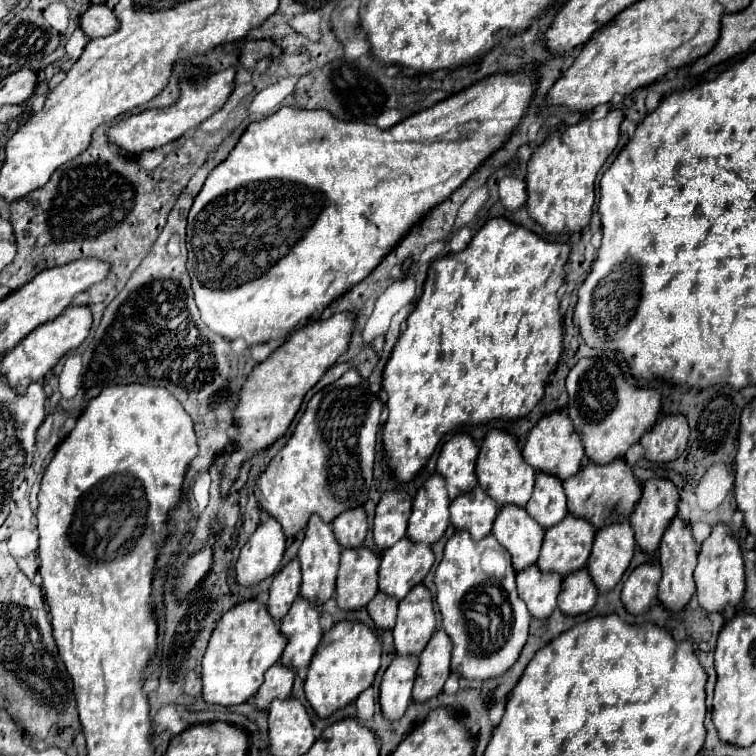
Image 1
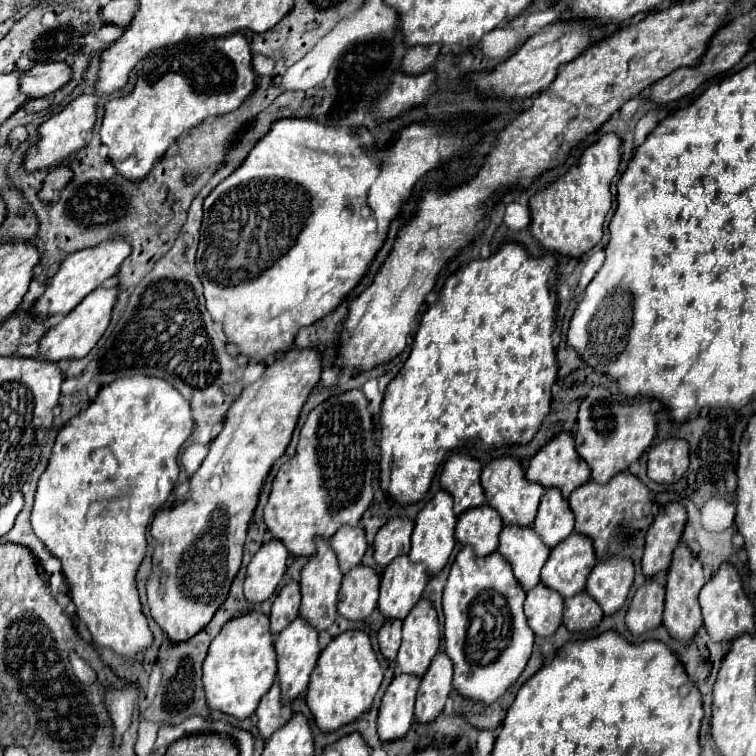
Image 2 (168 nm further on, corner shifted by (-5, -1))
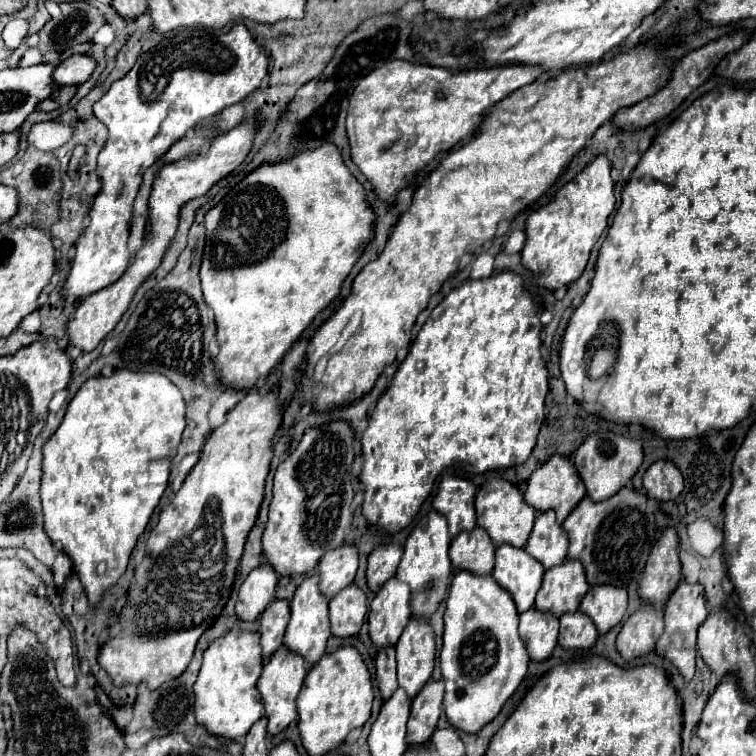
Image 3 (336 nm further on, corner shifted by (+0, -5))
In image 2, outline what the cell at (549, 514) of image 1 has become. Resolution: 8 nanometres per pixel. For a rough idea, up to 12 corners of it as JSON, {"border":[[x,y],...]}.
{"border":[[560,490],[542,496],[534,532],[548,548],[574,532],[574,514]]}

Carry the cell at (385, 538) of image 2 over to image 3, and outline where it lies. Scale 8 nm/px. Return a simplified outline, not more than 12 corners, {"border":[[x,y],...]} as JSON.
{"border":[[383,544],[369,554],[367,584],[377,592],[395,574],[403,548]]}

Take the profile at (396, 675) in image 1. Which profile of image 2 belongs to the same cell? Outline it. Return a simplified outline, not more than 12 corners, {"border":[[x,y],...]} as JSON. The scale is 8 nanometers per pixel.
{"border":[[398,674],[388,686],[378,736],[394,742],[414,722],[420,678]]}

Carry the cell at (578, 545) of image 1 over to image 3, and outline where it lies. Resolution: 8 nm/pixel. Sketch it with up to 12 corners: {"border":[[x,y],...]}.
{"border":[[567,558],[545,570],[535,608],[575,612],[589,584],[583,564]]}

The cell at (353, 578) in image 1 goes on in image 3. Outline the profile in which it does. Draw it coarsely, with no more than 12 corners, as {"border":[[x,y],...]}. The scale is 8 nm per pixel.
{"border":[[345,586],[329,602],[331,634],[361,630],[367,594]]}

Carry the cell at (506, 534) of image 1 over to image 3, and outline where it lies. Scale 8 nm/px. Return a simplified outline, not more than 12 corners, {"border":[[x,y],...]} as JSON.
{"border":[[525,548],[495,550],[493,576],[519,612],[533,606],[545,568]]}

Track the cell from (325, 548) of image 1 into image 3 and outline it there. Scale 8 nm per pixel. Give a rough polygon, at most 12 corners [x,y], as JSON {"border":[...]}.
{"border":[[319,574],[297,586],[285,646],[309,666],[331,636]]}

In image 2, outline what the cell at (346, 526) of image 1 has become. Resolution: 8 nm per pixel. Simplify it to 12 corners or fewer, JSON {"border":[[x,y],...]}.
{"border":[[342,526],[330,538],[342,574],[362,562],[364,530]]}

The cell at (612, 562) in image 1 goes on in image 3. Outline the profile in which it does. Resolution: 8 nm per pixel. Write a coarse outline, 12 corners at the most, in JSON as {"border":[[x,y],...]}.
{"border":[[591,586],[579,608],[605,634],[625,616],[627,588]]}

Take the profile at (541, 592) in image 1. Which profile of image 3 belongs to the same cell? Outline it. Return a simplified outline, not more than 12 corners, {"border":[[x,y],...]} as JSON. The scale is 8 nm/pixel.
{"border":[[529,608],[519,636],[533,660],[545,660],[557,644],[559,618]]}

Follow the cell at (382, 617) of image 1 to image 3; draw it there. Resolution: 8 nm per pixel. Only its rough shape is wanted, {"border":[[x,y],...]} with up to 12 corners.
{"border":[[395,648],[377,652],[377,684],[383,698],[397,688]]}

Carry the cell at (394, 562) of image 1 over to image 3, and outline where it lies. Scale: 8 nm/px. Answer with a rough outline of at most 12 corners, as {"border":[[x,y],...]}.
{"border":[[389,578],[371,600],[369,636],[395,644],[411,616],[411,588]]}

